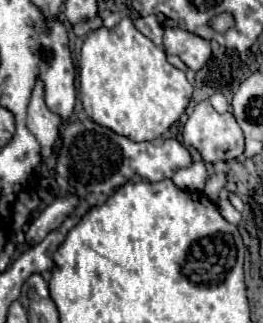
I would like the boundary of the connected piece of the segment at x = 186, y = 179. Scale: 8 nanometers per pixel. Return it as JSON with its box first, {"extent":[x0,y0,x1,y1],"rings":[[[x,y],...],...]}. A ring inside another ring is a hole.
{"extent":[171,162,205,190],"rings":[[[193,162],[189,168],[175,172],[171,178],[181,190],[203,190],[205,186],[205,166],[203,162]]]}

